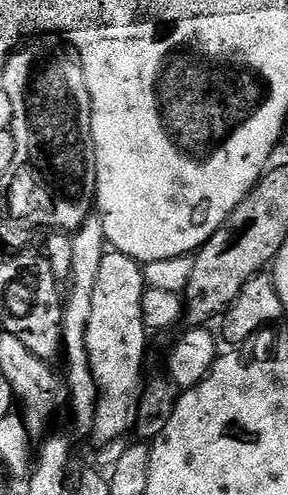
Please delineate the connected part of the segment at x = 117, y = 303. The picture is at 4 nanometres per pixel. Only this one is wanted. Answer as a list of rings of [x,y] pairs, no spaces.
[[[106,252],[99,264],[99,277],[95,279],[95,293],[91,295],[91,320],[87,320],[87,356],[91,364],[91,372],[97,381],[99,395],[91,438],[101,446],[132,431],[133,421],[137,415],[137,405],[141,402],[143,393],[141,369],[145,366],[145,334],[147,335],[147,327],[143,320],[143,296],[146,289],[142,263],[126,254]]]

